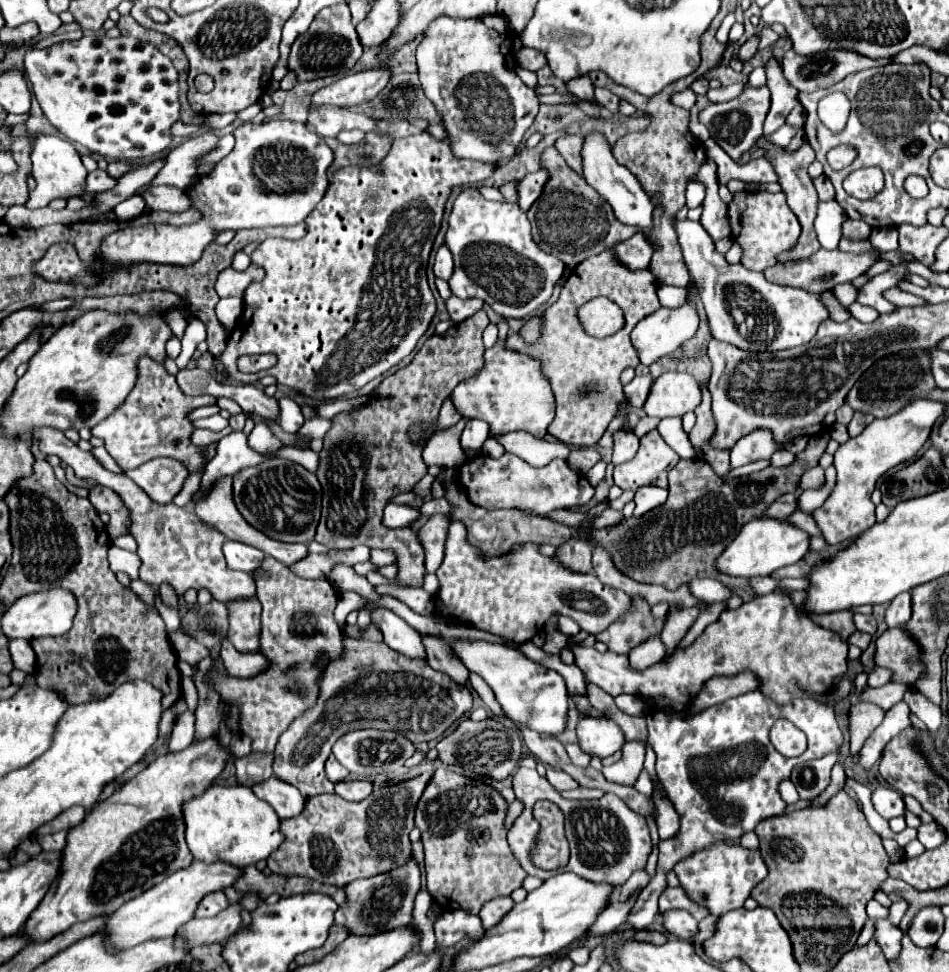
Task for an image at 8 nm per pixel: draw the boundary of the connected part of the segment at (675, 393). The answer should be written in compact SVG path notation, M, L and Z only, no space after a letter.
M668 371L658 377L650 389L644 403L644 411L650 417L684 417L684 413L694 411L702 401L700 383L680 371Z

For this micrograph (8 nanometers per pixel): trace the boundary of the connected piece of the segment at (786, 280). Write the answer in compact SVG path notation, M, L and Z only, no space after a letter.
M820 249L818 253L814 253L812 257L808 259L798 259L798 261L788 261L788 263L776 263L772 267L768 267L764 271L764 275L772 281L772 283L780 283L780 285L790 285L790 287L804 287L806 291L812 291L812 293L824 293L826 289L832 289L834 285L838 283L846 283L846 281L852 281L860 275L864 275L876 261L880 259L880 251L878 249L872 249L868 253L842 253L838 249L834 251L826 251L826 249Z

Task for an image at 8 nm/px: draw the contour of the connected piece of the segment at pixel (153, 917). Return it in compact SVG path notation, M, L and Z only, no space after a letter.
M194 861L190 867L176 871L162 883L150 887L136 899L124 903L124 907L120 907L116 913L112 913L112 917L106 921L106 925L102 929L108 933L106 945L112 951L120 951L124 947L134 947L142 941L176 935L178 927L182 927L184 923L188 923L188 919L194 917L196 905L200 905L204 895L222 891L226 887L234 887L234 883L242 877L242 873L244 871L236 871L236 867L232 867L228 863Z

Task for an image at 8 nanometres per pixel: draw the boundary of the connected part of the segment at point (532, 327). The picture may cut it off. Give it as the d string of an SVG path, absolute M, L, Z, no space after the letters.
M539 314L533 316L530 321L526 321L526 325L520 329L520 333L522 333L522 337L528 341L528 343L534 343L538 337L541 335L541 327L542 327L542 315Z

